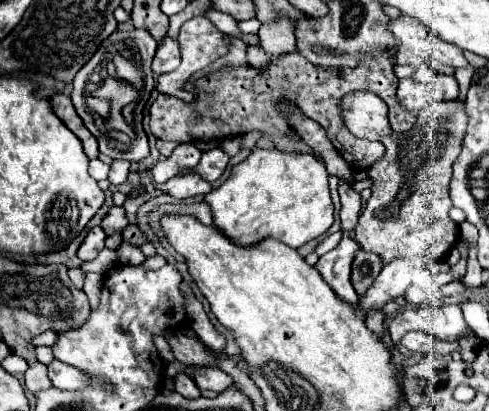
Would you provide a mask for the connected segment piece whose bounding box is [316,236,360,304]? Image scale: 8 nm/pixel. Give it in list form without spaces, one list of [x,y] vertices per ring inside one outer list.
[[[344,236],[334,250],[326,252],[316,262],[316,270],[322,274],[326,284],[334,290],[334,294],[350,304],[358,300],[358,294],[350,284],[350,266],[354,260],[354,252],[358,248],[360,246],[350,236]]]

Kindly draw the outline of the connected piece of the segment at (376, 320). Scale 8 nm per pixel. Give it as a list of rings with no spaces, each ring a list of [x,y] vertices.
[[[374,312],[372,316],[368,314],[366,322],[368,322],[368,328],[374,330],[378,334],[378,338],[382,338],[382,334],[384,334],[384,314],[382,312]]]

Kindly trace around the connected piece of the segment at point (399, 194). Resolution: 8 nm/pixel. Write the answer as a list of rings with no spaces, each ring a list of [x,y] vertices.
[[[356,92],[344,100],[344,122],[348,130],[354,136],[368,136],[374,140],[378,136],[384,146],[386,154],[382,160],[374,162],[368,170],[368,176],[372,178],[372,196],[366,202],[364,212],[360,214],[358,226],[356,226],[356,242],[362,246],[366,252],[374,252],[382,258],[382,264],[390,264],[390,260],[404,258],[408,264],[408,276],[410,276],[410,286],[404,293],[404,298],[409,304],[427,306],[431,302],[440,302],[444,299],[441,288],[432,287],[429,284],[431,276],[449,270],[458,261],[458,252],[455,250],[455,243],[458,242],[460,230],[448,216],[452,208],[452,200],[448,196],[448,184],[452,178],[452,164],[460,156],[460,146],[466,136],[468,128],[468,114],[466,114],[466,104],[464,100],[448,100],[448,102],[436,102],[426,106],[418,114],[418,122],[414,124],[412,130],[402,134],[396,134],[388,126],[386,118],[386,104],[372,92]]]

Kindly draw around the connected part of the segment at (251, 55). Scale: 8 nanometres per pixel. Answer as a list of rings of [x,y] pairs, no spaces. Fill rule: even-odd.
[[[248,46],[248,50],[246,50],[246,58],[248,58],[248,64],[254,66],[254,68],[264,68],[264,64],[268,64],[266,54],[262,52],[260,46]]]

